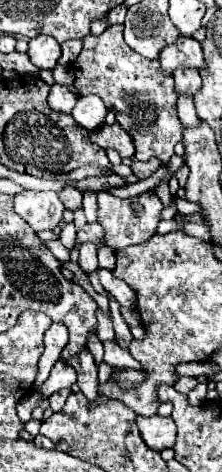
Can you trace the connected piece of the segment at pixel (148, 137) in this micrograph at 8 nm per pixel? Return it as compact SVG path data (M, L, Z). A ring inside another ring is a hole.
M123 24L111 25L100 36L84 36L82 52L72 64L74 86L82 96L100 96L106 108L116 112L116 122L132 136L136 160L144 162L156 156L166 164L174 154L176 142L182 140L184 130L176 114L178 94L174 94L174 78L160 68L158 60L149 60L132 51L123 39L123 29ZM150 62L154 62L154 74L150 74ZM144 114L156 114L156 120L146 124L142 118Z

